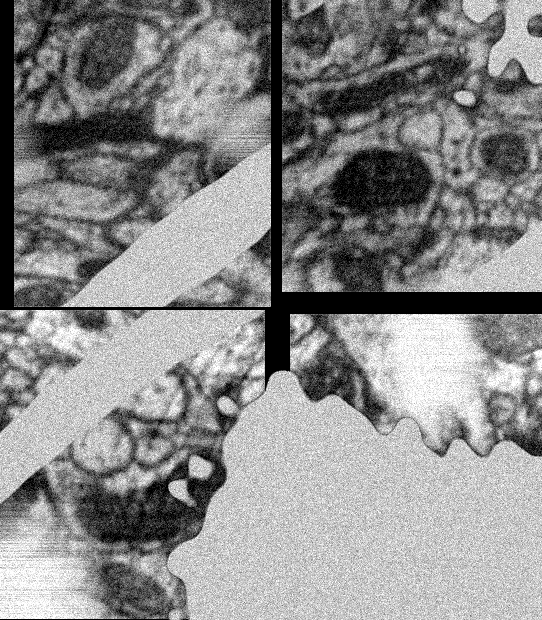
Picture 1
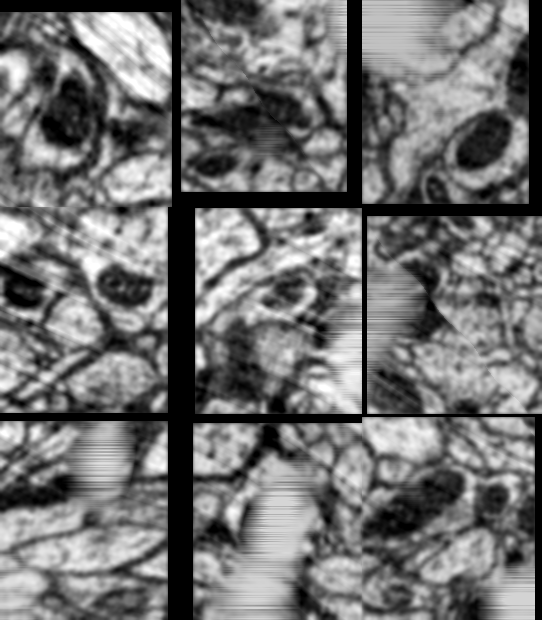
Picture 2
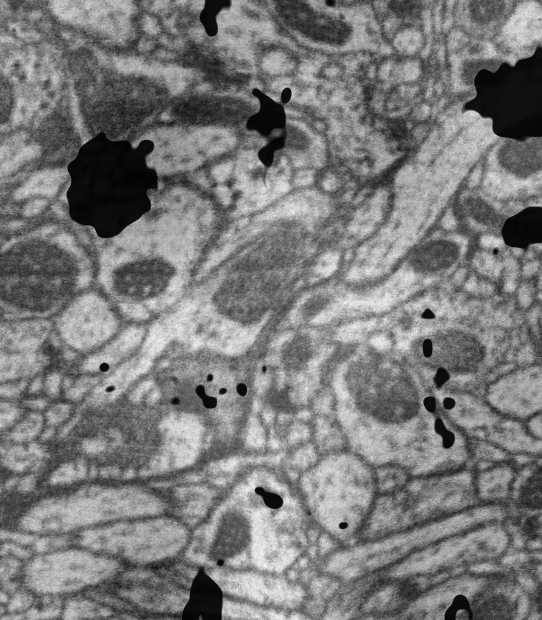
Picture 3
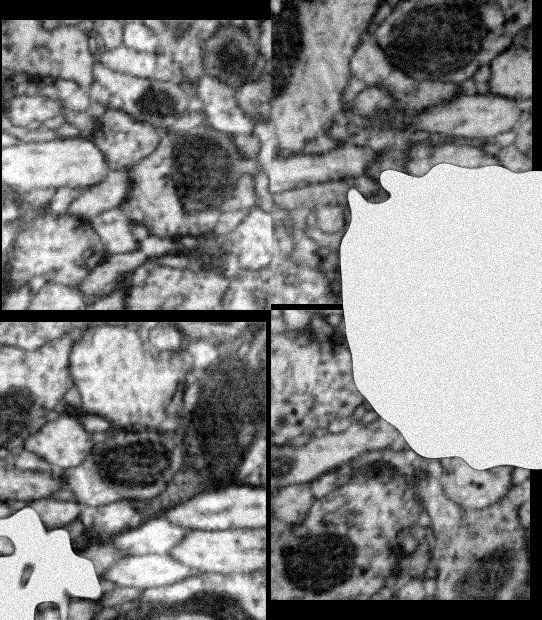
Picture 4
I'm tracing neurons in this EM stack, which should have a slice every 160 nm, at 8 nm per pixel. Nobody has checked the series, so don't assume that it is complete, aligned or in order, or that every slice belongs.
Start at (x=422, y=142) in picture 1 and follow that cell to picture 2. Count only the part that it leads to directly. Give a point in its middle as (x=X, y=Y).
(x=371, y=185)

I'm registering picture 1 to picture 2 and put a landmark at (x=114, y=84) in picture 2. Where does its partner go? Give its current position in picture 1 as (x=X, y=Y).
(x=355, y=361)

